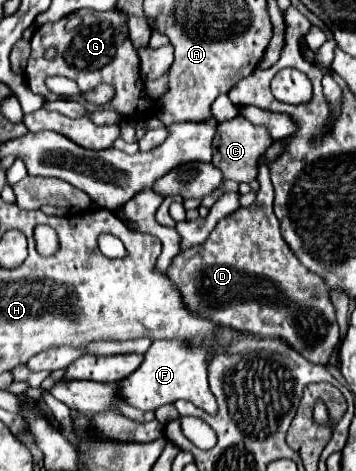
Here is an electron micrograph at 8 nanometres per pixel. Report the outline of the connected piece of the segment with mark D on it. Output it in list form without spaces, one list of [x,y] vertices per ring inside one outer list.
[[[261,166],[259,182],[261,188],[257,192],[257,200],[251,206],[239,208],[237,212],[219,220],[203,244],[179,250],[167,268],[167,276],[179,288],[191,312],[197,312],[209,320],[217,320],[219,324],[231,326],[235,330],[249,330],[259,336],[281,336],[309,362],[327,364],[339,340],[339,326],[335,322],[335,310],[329,300],[329,292],[325,284],[321,284],[321,278],[305,270],[305,266],[293,256],[293,252],[289,252],[289,246],[281,238],[279,220],[273,214],[273,186],[267,166]]]

